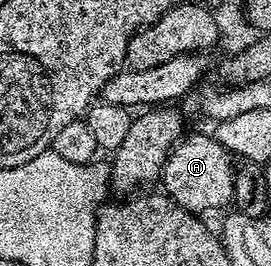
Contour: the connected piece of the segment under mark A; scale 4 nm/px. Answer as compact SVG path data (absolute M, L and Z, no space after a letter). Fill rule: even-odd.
M214 134L191 135L183 138L171 148L171 156L161 169L162 190L177 207L184 207L192 213L215 211L218 207L232 206L236 164L231 152L216 141Z

